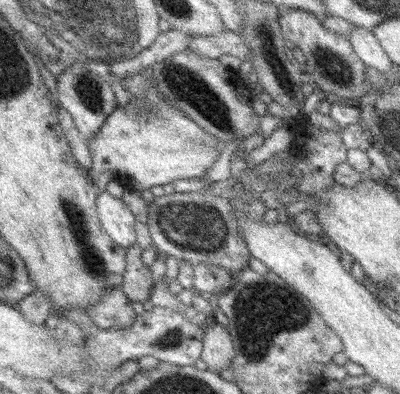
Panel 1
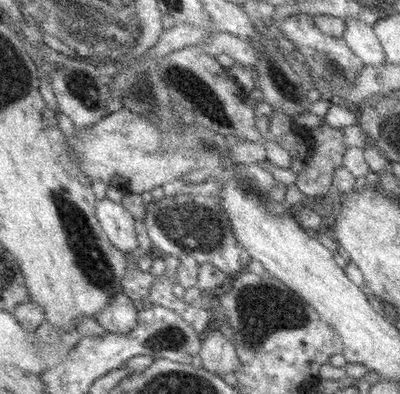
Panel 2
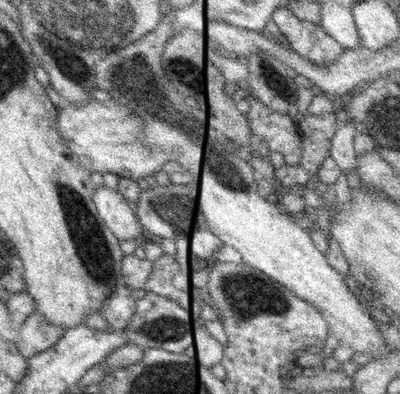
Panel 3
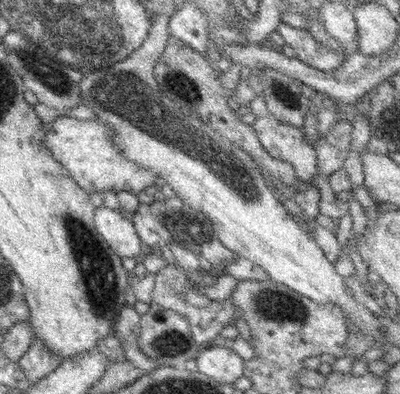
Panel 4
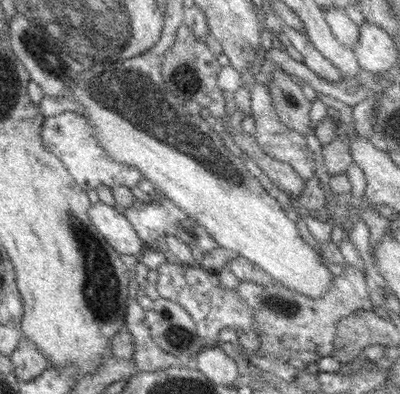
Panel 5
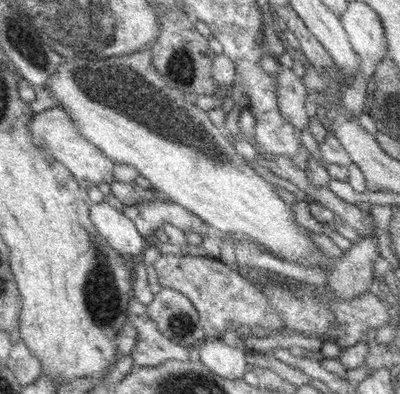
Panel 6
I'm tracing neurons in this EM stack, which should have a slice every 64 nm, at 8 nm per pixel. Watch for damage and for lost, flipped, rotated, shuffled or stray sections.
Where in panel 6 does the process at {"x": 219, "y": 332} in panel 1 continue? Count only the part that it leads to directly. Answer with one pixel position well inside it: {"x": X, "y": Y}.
{"x": 226, "y": 362}

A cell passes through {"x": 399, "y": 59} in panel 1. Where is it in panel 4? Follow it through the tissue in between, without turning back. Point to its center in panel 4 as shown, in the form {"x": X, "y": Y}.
{"x": 376, "y": 31}

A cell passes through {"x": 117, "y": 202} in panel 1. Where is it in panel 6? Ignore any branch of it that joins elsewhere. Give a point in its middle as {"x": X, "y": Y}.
{"x": 112, "y": 224}

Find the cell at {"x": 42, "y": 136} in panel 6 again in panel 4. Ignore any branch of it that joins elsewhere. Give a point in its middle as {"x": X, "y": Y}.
{"x": 86, "y": 148}

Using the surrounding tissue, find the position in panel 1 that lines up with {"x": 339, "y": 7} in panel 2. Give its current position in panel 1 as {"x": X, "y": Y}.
{"x": 337, "y": 5}

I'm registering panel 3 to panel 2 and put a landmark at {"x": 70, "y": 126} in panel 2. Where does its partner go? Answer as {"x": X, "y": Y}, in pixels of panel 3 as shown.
{"x": 68, "y": 112}

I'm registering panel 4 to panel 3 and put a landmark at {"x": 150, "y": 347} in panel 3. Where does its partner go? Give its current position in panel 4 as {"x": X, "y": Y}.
{"x": 154, "y": 363}

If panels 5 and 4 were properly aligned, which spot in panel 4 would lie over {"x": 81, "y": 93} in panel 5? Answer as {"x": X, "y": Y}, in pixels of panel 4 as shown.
{"x": 75, "y": 98}

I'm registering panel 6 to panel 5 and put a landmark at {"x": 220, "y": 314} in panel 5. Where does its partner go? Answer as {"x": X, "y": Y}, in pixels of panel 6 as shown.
{"x": 223, "y": 301}

